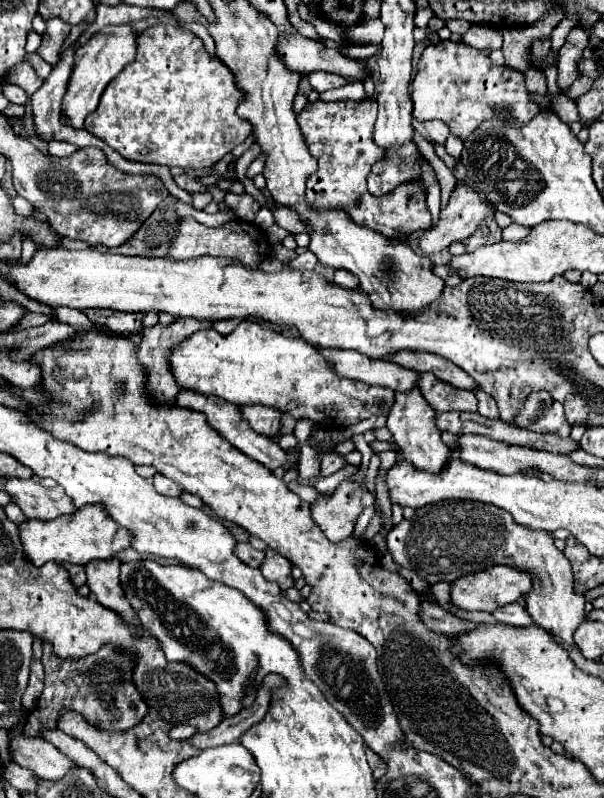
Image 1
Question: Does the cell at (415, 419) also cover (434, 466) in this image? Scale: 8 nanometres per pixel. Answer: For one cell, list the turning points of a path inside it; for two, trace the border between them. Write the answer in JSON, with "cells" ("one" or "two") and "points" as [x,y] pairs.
{"cells":"one","points":[[434,462]]}

